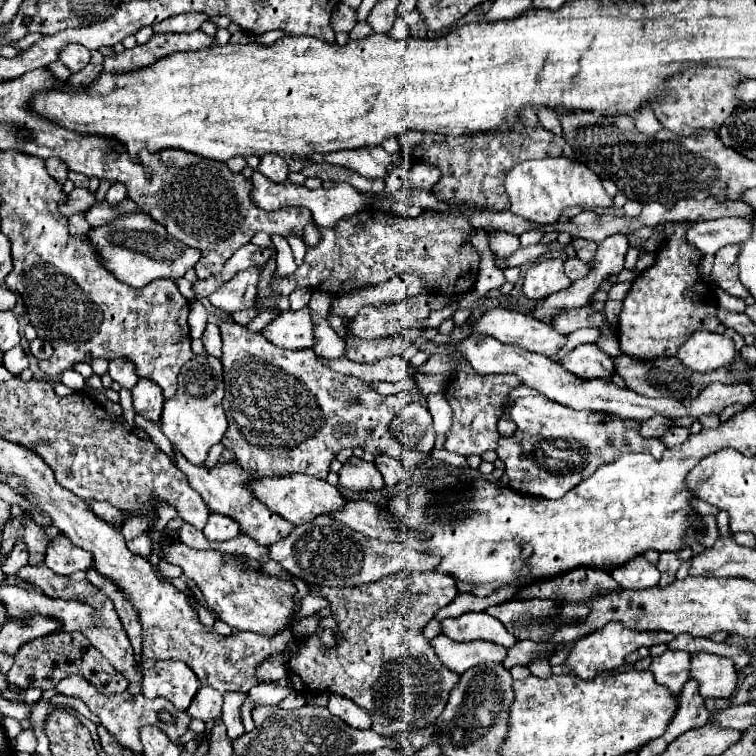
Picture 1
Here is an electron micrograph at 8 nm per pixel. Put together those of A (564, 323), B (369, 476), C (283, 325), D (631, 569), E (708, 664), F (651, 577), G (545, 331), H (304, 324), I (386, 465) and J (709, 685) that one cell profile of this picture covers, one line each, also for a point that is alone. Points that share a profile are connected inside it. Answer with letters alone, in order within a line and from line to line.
A
B
C H
D F
E J
G
I

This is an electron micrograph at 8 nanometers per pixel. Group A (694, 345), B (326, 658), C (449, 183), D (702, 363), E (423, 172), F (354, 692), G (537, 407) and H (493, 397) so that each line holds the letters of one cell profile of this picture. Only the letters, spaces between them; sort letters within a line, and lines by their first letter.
A D
B F
C
E
G
H

